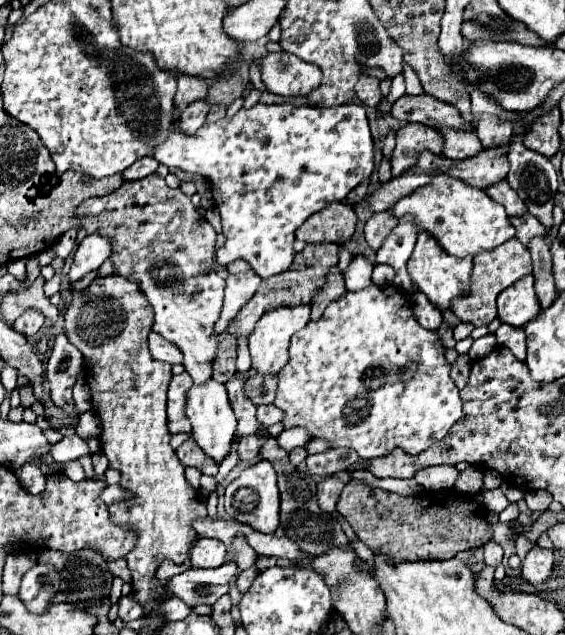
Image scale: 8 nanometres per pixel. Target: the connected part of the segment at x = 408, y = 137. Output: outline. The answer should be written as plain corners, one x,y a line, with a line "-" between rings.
406,124
396,130
396,148
392,152
392,176
402,174
416,162
416,154
422,150
432,150
442,154
444,138
438,130
424,124

